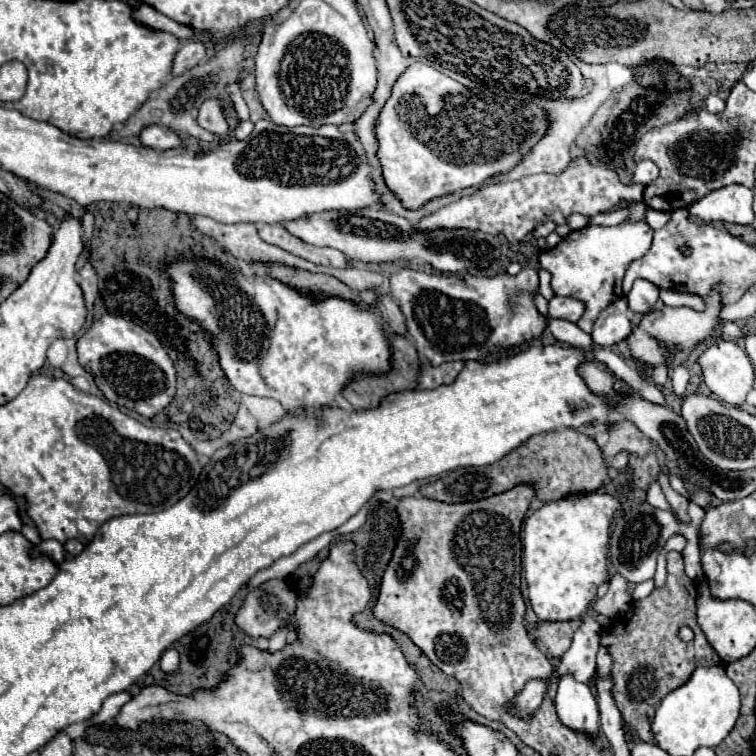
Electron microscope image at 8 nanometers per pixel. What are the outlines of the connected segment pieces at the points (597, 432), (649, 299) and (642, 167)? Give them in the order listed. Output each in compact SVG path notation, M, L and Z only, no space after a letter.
M590 423L576 429L577 431L591 437L599 445L600 449L609 440L609 430L605 425Z
M646 280L634 282L634 286L632 286L630 294L628 294L628 308L630 308L632 312L646 314L646 312L652 310L652 306L656 304L658 292L660 292L660 288L654 286L652 282L646 282Z
M642 160L638 162L636 166L636 172L634 172L634 180L632 182L640 182L644 186L648 186L650 182L654 182L658 178L658 166L652 162L652 160Z

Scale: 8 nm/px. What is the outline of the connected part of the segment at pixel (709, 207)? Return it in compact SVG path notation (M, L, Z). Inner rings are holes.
M734 184L734 186L718 188L706 194L706 198L692 202L688 206L688 212L692 216L702 218L704 222L752 224L754 220L752 200L754 200L754 192L750 188Z

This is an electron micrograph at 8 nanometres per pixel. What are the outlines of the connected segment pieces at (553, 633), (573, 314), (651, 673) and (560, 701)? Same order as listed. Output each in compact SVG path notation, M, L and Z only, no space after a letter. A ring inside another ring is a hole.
M568 620L568 622L532 622L528 624L530 638L540 644L550 660L560 658L572 642L574 630L582 626L582 620Z
M554 296L548 304L548 314L552 318L562 318L568 322L578 322L578 318L584 314L584 310L586 310L586 304L576 298Z
M680 552L666 554L666 584L654 590L648 598L634 600L624 622L624 630L618 626L604 628L600 634L600 644L610 650L612 656L612 696L626 722L630 734L638 742L654 742L650 732L650 722L658 702L672 690L686 684L698 666L720 664L718 654L706 642L702 630L696 624L696 584L686 578L684 562ZM686 624L694 630L696 638L692 642L682 642L678 638L678 628Z
M572 676L560 678L554 706L564 726L568 726L570 730L584 732L592 740L598 740L600 712L598 712L596 696L588 684L576 682Z

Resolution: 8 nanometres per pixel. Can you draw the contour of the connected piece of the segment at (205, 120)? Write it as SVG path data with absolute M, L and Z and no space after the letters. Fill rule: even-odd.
M208 98L206 102L202 102L198 112L198 124L216 136L224 136L228 132L228 122L224 118L222 102L218 98Z

